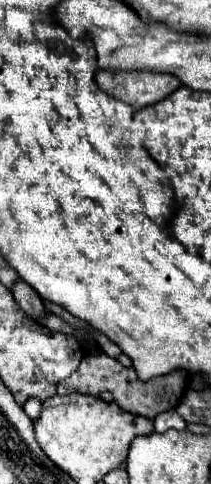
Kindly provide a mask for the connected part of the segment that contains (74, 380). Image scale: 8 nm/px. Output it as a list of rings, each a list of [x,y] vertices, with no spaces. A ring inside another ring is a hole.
[[[94,351],[94,353],[84,355],[80,367],[70,377],[66,377],[64,381],[58,383],[58,395],[68,395],[68,393],[100,395],[100,393],[108,391],[108,393],[112,393],[114,401],[124,411],[132,411],[136,415],[144,415],[146,419],[154,419],[156,415],[160,415],[164,411],[172,411],[180,403],[180,397],[184,395],[184,381],[186,381],[184,371],[174,371],[164,377],[140,381],[132,367],[120,365],[116,359],[108,357],[102,351]]]

